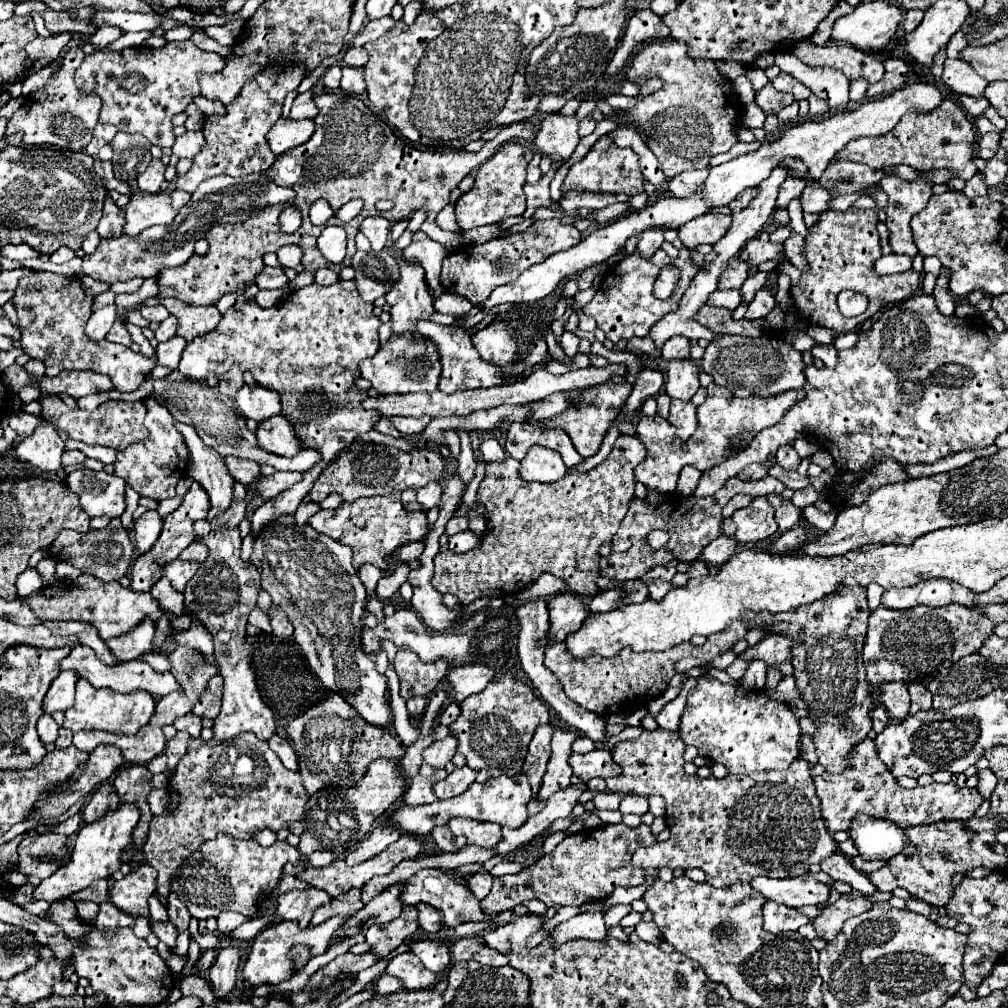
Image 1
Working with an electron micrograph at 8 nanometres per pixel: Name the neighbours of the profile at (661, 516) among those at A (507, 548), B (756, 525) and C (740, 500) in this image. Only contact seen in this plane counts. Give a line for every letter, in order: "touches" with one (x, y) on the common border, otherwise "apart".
A: touches (623, 519)
B: touches (759, 495)
C: touches (731, 497)

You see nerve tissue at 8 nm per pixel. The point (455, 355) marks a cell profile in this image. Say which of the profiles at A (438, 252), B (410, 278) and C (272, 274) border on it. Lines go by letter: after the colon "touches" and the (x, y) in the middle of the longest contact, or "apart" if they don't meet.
A: apart
B: touches (416, 328)
C: apart

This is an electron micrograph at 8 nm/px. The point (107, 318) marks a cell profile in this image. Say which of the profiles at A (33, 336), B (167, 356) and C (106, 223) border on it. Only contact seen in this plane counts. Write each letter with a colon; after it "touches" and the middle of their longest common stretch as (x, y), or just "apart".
A: touches (87, 335)
B: apart
C: apart

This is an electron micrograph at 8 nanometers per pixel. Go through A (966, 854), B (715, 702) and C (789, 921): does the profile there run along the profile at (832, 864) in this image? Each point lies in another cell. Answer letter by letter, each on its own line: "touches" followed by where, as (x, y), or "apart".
A: touches (872, 882)
B: apart
C: apart

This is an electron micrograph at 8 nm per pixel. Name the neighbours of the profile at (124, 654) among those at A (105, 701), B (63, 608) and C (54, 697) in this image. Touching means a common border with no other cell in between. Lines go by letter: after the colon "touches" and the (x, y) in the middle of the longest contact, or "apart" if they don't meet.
A: apart
B: touches (133, 627)
C: apart

